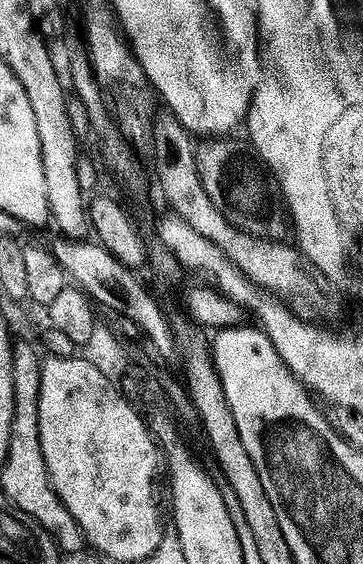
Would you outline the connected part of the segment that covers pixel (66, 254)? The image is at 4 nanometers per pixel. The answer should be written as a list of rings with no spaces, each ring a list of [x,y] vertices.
[[[60,237],[57,240],[56,247],[54,246],[56,261],[75,286],[88,283],[88,290],[84,294],[89,296],[91,291],[100,291],[100,295],[104,295],[104,283],[124,283],[124,287],[128,287],[128,307],[132,307],[132,315],[140,315],[140,319],[144,319],[148,327],[156,327],[156,339],[160,339],[160,343],[168,343],[168,336],[174,333],[173,324],[168,324],[167,317],[160,312],[159,301],[144,288],[143,281],[136,276],[139,274],[133,268],[123,267],[105,247],[100,246],[99,242],[88,243],[89,241],[67,237]]]

